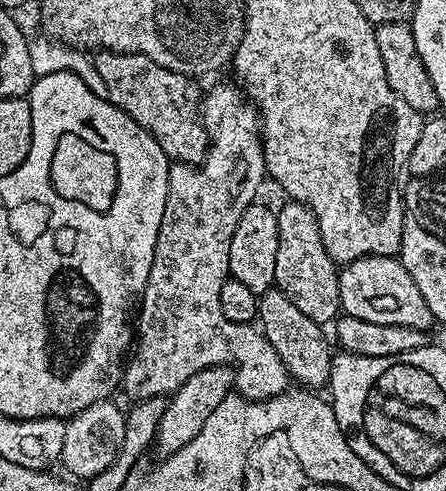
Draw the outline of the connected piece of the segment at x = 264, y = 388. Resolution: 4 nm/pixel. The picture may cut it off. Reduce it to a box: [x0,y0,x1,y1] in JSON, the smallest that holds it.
[122,84,290,400]

